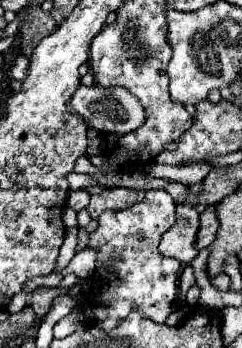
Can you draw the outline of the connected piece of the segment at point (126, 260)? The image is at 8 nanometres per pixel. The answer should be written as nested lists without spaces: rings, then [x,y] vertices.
[[[147,190],[145,198],[139,204],[121,212],[103,212],[97,222],[99,228],[91,232],[89,238],[89,246],[99,250],[97,268],[101,268],[103,262],[113,256],[121,258],[121,262],[115,264],[115,270],[103,278],[103,284],[107,286],[99,288],[101,278],[91,278],[91,288],[101,290],[95,300],[87,300],[87,304],[93,306],[91,324],[109,330],[117,326],[131,310],[141,310],[153,322],[163,324],[165,318],[171,314],[173,302],[177,300],[177,280],[181,268],[175,258],[165,258],[157,252],[161,234],[175,224],[173,198],[165,190]]]

